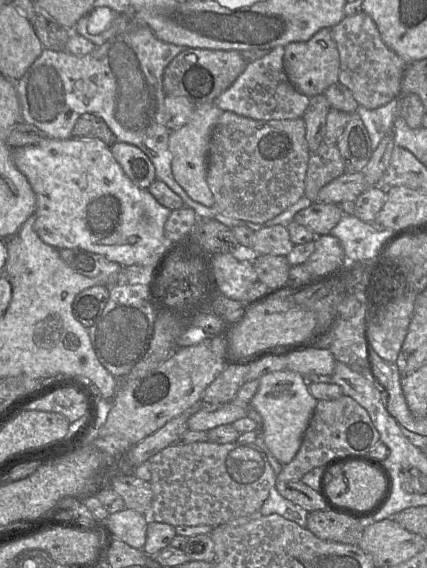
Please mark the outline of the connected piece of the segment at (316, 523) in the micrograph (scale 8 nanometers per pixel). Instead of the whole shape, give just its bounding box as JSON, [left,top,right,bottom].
[306,509,366,545]

